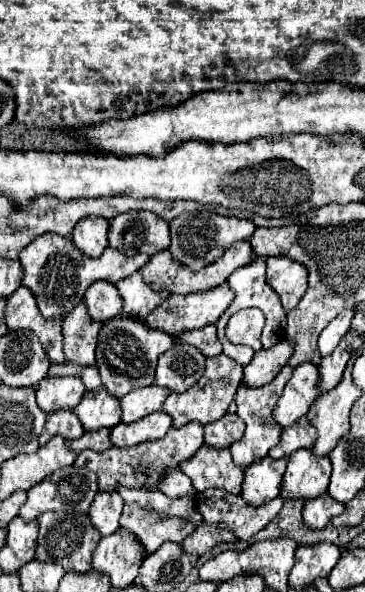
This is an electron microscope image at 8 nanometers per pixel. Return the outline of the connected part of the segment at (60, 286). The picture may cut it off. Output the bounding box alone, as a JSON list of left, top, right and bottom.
[20,232,150,318]

